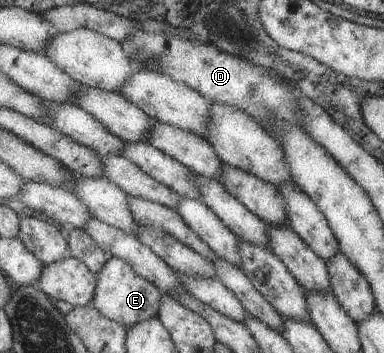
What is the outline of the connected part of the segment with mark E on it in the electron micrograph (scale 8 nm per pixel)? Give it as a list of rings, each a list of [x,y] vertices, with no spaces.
[[[111,257],[103,266],[99,274],[99,284],[95,290],[95,300],[92,303],[106,317],[119,321],[128,329],[139,322],[145,322],[159,316],[163,294],[156,284],[147,277],[141,276],[128,260],[119,257]]]

